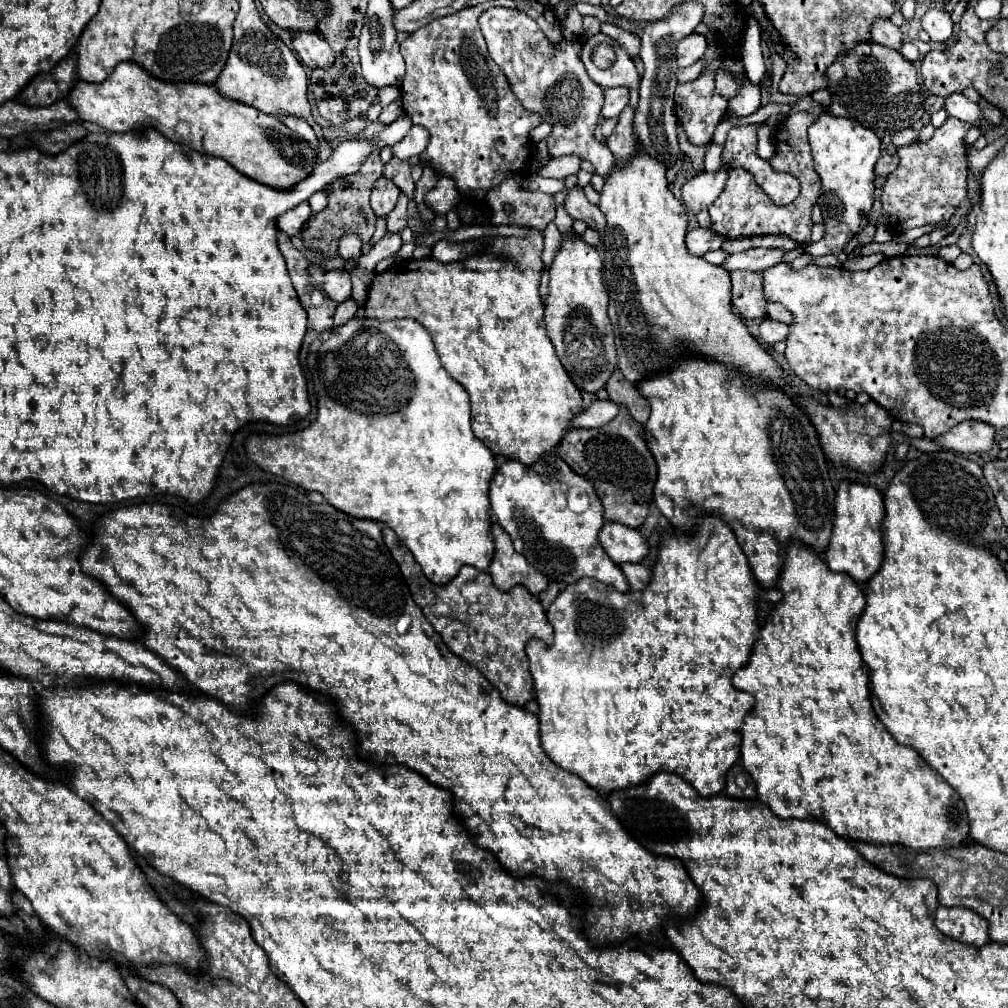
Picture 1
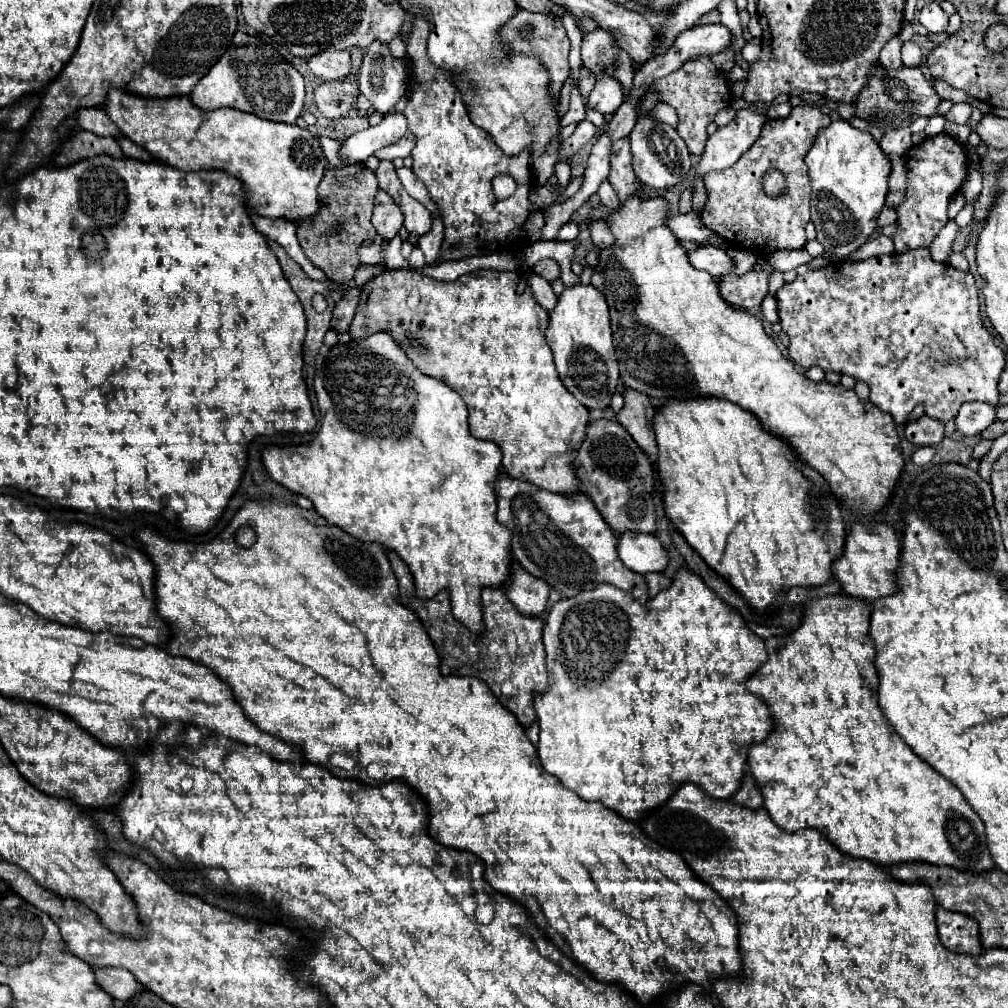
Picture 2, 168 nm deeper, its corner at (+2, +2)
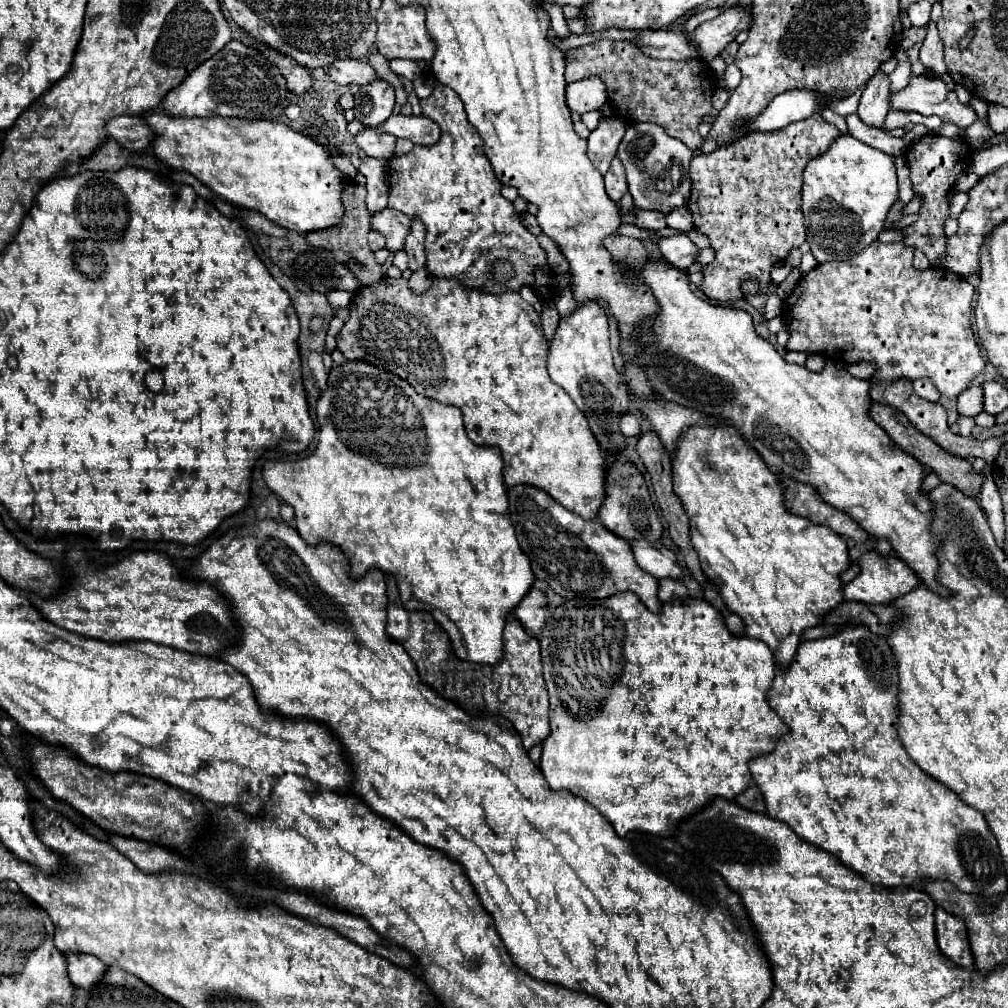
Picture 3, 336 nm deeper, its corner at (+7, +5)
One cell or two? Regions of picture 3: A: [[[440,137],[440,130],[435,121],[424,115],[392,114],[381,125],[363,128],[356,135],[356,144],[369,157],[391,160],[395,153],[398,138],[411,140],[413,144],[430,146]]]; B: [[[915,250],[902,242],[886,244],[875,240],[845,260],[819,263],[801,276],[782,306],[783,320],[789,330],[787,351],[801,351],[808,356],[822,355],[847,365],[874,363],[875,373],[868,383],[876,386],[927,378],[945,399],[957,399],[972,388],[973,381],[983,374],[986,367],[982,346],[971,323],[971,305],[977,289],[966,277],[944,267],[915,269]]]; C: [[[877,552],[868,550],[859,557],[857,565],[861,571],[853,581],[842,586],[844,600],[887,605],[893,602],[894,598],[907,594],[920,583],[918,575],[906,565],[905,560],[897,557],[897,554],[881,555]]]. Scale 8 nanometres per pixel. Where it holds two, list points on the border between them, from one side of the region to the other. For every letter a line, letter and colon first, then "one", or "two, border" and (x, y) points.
A: two, border (374, 127), (378, 131), (387, 132), (398, 137)
B: one
C: one

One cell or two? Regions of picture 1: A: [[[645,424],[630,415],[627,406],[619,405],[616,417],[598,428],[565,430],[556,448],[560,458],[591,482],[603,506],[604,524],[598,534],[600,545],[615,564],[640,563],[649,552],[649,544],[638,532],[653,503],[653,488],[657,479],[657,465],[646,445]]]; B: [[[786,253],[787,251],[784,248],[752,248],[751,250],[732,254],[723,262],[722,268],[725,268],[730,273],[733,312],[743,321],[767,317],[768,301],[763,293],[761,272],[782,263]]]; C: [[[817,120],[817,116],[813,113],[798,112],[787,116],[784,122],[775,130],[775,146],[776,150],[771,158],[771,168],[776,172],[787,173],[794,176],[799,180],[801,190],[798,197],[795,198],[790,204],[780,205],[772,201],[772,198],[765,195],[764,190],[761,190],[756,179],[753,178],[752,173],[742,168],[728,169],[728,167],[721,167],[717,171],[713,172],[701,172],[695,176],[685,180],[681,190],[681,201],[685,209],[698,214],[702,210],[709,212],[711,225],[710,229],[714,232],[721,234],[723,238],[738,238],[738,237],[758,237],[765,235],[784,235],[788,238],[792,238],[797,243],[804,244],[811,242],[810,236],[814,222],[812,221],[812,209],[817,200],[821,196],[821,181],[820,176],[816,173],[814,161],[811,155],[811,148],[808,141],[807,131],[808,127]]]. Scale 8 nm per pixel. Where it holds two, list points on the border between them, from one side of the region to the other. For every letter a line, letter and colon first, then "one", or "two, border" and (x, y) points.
A: two, border (605, 521), (618, 521), (621, 524), (636, 529)
B: two, border (729, 272), (734, 269), (741, 269), (758, 271), (760, 273)
C: two, border (730, 170), (721, 192), (706, 208)

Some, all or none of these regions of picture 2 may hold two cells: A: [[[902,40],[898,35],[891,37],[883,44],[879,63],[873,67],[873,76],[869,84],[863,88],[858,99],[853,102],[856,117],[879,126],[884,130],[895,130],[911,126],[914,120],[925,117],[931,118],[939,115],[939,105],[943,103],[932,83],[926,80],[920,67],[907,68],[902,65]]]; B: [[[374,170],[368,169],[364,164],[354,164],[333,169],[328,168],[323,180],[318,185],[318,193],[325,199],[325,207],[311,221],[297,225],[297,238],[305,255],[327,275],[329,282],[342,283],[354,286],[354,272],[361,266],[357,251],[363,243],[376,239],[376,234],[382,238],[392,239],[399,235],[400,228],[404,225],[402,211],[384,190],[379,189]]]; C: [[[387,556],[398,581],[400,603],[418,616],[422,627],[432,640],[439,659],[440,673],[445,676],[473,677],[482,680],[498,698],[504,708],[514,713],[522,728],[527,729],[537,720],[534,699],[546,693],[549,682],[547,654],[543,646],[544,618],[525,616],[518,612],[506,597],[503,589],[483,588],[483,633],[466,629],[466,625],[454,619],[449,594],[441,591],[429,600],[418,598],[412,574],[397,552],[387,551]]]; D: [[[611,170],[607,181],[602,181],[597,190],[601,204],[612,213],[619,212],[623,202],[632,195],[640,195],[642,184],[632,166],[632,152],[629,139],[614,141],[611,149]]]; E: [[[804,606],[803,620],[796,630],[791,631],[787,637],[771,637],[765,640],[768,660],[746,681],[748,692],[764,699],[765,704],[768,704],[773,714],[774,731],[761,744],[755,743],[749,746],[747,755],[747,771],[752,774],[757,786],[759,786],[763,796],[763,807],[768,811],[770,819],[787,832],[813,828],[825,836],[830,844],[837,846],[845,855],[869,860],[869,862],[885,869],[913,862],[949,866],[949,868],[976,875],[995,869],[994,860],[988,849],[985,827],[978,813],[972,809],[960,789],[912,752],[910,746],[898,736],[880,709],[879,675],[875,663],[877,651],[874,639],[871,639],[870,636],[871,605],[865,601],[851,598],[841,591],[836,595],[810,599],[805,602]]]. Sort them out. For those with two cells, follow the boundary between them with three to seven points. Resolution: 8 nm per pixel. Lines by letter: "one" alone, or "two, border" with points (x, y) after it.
A: two, border (879, 62), (887, 70), (894, 70), (903, 65)
B: two, border (378, 188), (373, 199), (370, 220), (377, 232)
C: one
D: two, border (606, 181), (612, 186), (616, 197), (622, 203)
E: one

